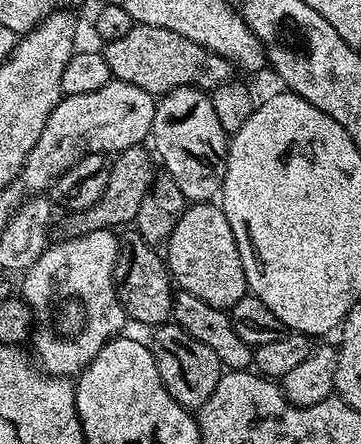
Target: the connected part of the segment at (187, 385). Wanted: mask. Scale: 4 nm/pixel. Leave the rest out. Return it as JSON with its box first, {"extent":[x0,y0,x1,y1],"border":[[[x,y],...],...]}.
{"extent":[150,323,224,410],"border":[[[164,323],[153,332],[155,334],[152,342],[150,341],[150,349],[164,386],[179,406],[187,410],[199,410],[210,398],[223,374],[224,367],[218,356],[206,344],[194,339],[176,323]]]}

